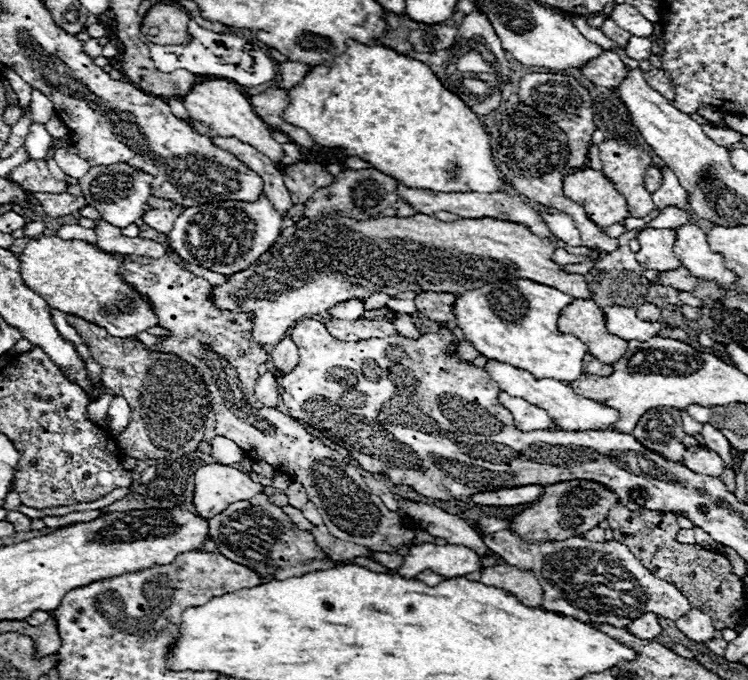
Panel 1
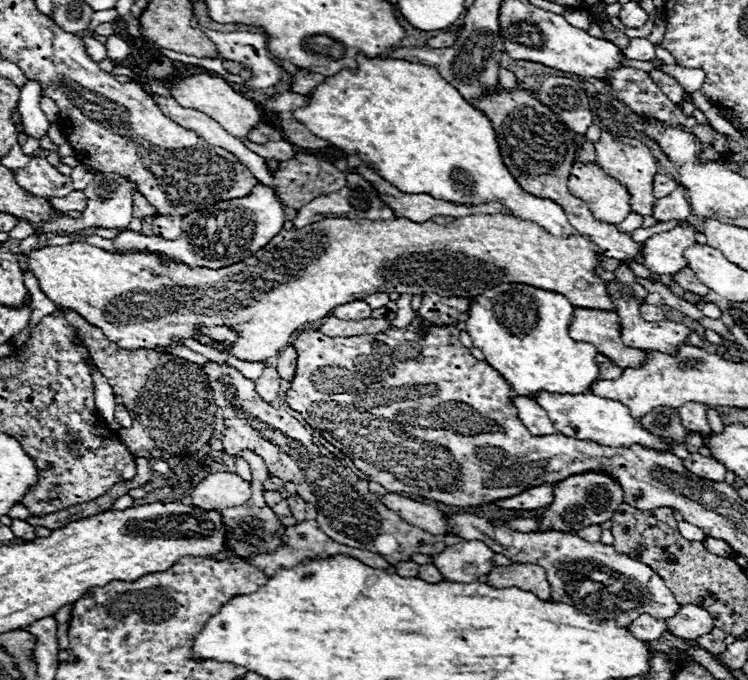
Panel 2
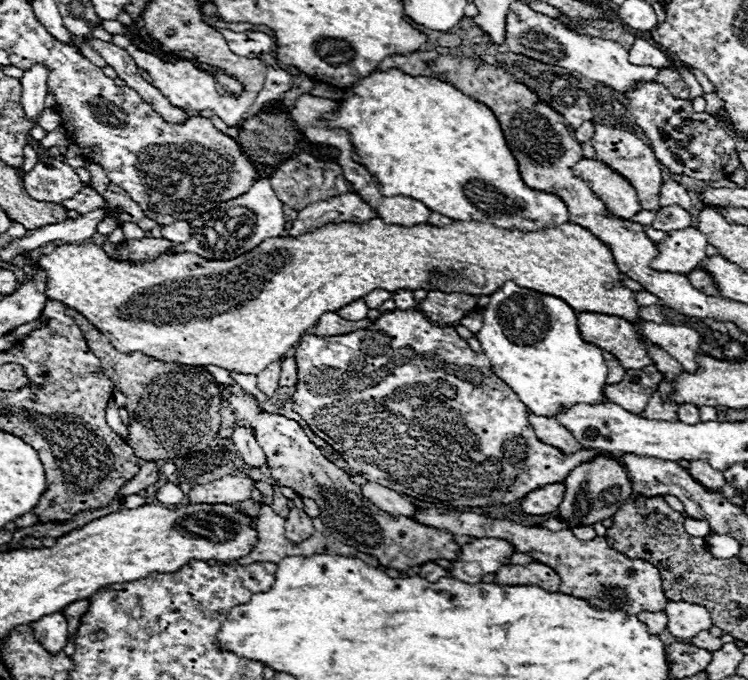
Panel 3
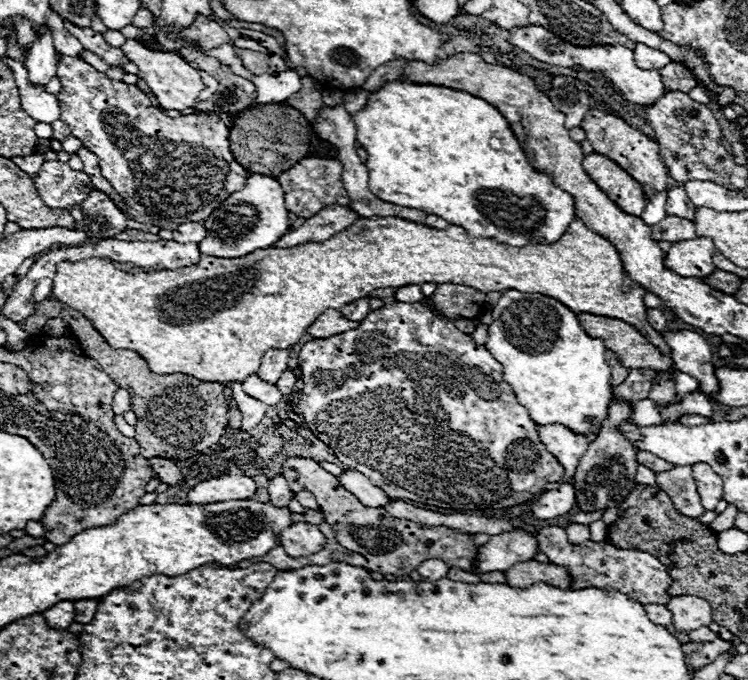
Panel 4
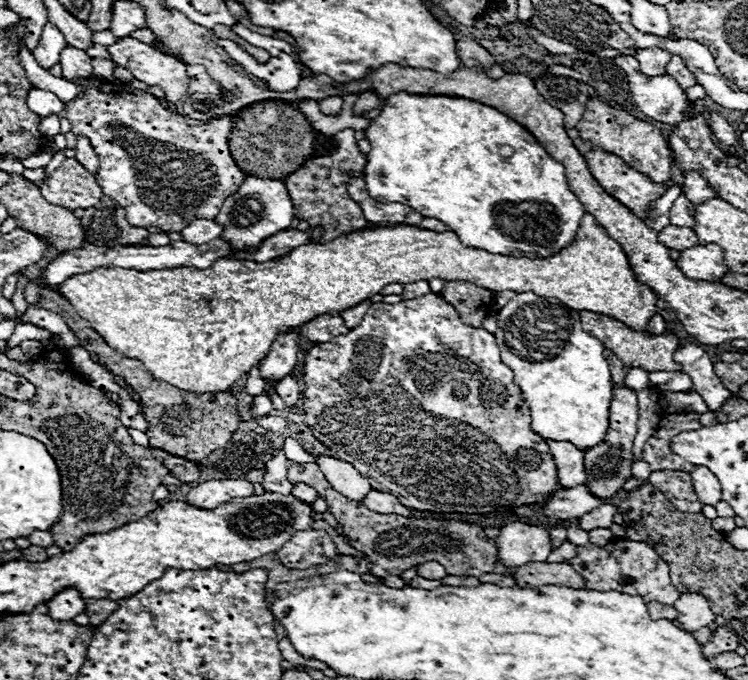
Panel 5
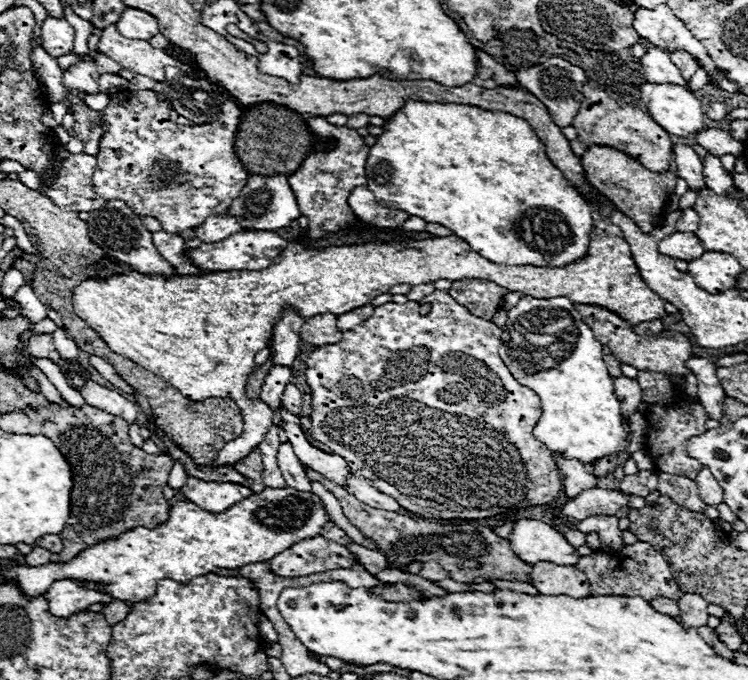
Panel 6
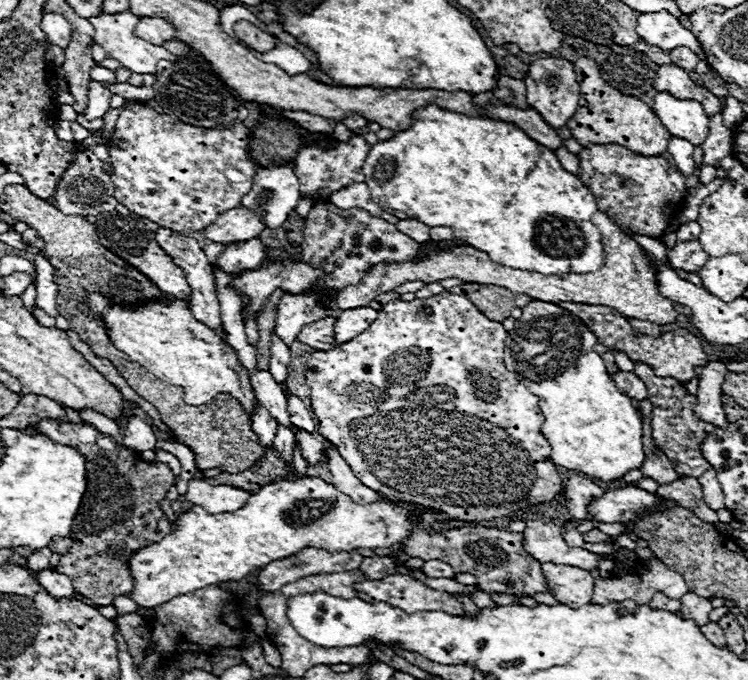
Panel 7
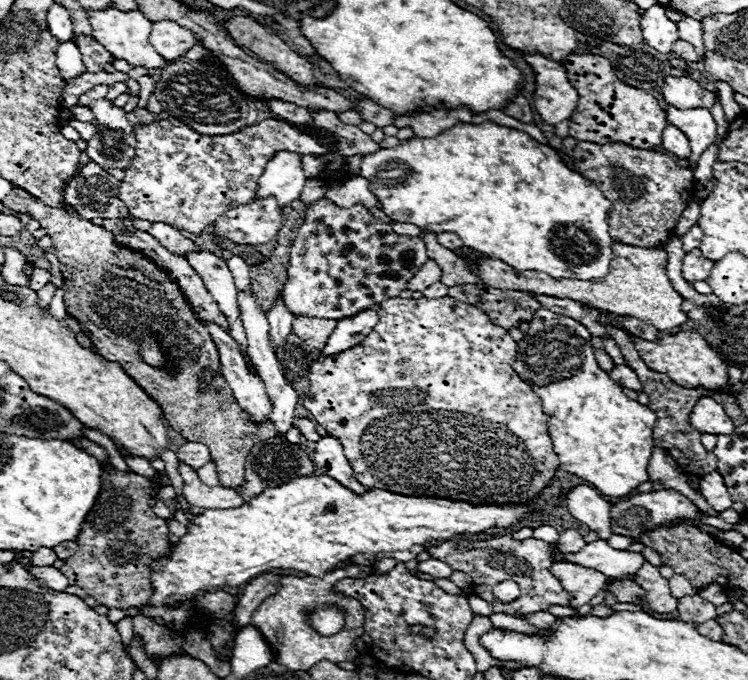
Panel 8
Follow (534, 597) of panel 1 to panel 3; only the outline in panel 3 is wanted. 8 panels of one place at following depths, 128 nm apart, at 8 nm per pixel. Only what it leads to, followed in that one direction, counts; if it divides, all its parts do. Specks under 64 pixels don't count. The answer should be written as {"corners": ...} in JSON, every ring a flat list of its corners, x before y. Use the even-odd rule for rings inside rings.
{"corners":[[530,562,530,564,506,564,496,572,496,584,500,586,540,586,546,592,558,592,560,588,560,578,558,574,540,562]]}

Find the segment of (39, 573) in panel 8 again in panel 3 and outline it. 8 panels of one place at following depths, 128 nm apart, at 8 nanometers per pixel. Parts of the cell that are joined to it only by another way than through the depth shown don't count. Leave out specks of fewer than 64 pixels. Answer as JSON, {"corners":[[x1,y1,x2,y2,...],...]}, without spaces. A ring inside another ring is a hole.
{"corners":[[58,612,54,616,44,616,38,624,32,624,34,638,50,652,58,654,66,646,66,618]]}

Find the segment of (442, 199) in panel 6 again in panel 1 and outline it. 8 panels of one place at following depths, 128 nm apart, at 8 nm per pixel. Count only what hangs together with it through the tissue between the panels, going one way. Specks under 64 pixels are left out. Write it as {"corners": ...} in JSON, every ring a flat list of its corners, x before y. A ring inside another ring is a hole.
{"corners":[[350,40,350,44,346,46,346,52,342,56,336,56,336,60,322,62,318,66,310,66,304,80,298,86,294,86,292,90,288,90,288,96,290,96,290,104,282,112,282,116,288,124,304,128,312,136,312,140,320,146,344,148,348,156,358,156,358,158,370,162,376,170,388,172,390,176,394,176,400,184,408,186,408,188,422,188,422,190,434,190,434,192,496,192,496,190,504,190,502,180,498,176,498,170,492,162,490,136,486,134,480,118,456,94,446,90,442,86,442,82,434,76,434,72,426,64,422,64,418,60,412,60,404,54,398,54,396,50,392,50,388,46,378,46,378,44,368,46,368,44,358,44,358,42],[542,210,540,214,542,214,542,220,548,224,548,228,554,232,554,236,558,236,568,246,582,246,580,232,574,228,570,216,554,210]]}

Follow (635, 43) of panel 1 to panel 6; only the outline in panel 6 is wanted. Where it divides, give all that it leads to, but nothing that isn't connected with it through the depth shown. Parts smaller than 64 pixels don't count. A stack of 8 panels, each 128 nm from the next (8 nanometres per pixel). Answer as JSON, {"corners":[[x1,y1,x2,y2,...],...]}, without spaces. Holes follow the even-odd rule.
{"corners":[[650,46,646,54,640,58,640,64,642,64,642,74,648,82,654,84,668,82,668,84,688,86,688,82,680,76,680,70,672,64,668,52,658,46]]}

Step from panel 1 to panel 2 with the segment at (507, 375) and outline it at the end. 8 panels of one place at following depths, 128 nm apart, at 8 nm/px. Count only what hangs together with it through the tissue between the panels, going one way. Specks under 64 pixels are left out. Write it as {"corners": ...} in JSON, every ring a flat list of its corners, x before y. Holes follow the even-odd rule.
{"corners":[[538,392,536,402,548,412,554,428,566,436,578,438,578,440,594,440,602,446,624,446,630,448,632,444,642,444,654,450,670,450,668,444,652,436,648,430,640,426,638,420,634,420,628,412,628,408,616,400,606,400,594,394,582,394,582,396,570,396,570,394,550,394,550,392]]}

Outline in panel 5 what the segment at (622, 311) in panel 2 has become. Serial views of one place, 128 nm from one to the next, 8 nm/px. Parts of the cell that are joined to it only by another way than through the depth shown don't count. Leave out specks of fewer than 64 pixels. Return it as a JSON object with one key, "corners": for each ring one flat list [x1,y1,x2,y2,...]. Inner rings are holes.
{"corners":[[698,342,680,344,674,352,674,362,678,362,682,372,692,378,694,390,704,398,710,410,718,410,718,406,722,406,732,396,714,374,712,360]]}

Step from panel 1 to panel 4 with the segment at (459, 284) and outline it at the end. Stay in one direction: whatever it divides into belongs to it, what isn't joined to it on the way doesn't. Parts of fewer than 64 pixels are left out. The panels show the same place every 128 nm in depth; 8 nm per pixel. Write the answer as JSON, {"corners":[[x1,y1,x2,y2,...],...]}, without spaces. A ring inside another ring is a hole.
{"corners":[[368,218,358,222,364,224,354,222,350,228,324,242,298,244,294,248,270,246,250,252,250,256,240,256,238,260,200,254,198,264,176,270,128,274,102,258,58,262,52,296,82,312,114,350,122,348,138,352,150,364,154,374,182,372,210,382,242,382,250,374,256,374,262,356,270,348,292,348,310,324,314,324,314,320,328,308,340,310,350,302,368,298,370,292,378,288,400,288,424,282,462,284,484,294,504,292,508,288,544,294,560,300,576,314,588,312,624,320,638,328,662,354,672,356,660,332,646,320,646,306,642,302,646,290,626,276,616,248,606,238,588,230,582,220,574,220,554,244,528,244,522,248,498,244,490,238,474,238,458,226,436,230,402,218],[676,368,674,370,668,370,668,372,660,372,656,374,656,380,652,382,652,392,650,392,650,400,662,410,664,406,668,406,670,402,674,402,676,398,676,384,674,384,674,376,676,374]]}

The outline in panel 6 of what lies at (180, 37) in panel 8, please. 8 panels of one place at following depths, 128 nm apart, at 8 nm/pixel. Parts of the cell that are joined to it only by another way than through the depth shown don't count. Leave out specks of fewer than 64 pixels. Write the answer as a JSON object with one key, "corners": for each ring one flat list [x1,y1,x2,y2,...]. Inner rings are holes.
{"corners":[[124,8,122,16,116,22,116,28,122,36,136,40,148,40,150,36,158,34,156,18,136,8]]}

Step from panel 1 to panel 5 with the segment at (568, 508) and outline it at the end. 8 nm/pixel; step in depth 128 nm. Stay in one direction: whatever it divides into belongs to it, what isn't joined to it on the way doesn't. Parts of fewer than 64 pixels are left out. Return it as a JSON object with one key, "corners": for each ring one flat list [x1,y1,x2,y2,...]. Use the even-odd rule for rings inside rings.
{"corners":[[614,386,614,404,610,406,610,436,596,444,594,448,584,452,584,468,586,468,586,488,590,494,608,500,616,492,622,490,624,482,632,476,632,444,636,436,636,422,638,422,638,400,636,392,630,388]]}

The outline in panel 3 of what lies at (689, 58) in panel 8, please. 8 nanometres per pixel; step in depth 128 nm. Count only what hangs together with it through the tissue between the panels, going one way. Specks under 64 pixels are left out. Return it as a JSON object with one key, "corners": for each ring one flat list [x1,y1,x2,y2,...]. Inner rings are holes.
{"corners":[[662,68,662,72,658,72,658,76,656,76,654,80,660,82,660,84,664,84,672,96,688,98,688,92,690,92,690,90,688,90,688,86,684,84,684,80,680,78,678,72,674,72,674,70,670,70,670,68]]}

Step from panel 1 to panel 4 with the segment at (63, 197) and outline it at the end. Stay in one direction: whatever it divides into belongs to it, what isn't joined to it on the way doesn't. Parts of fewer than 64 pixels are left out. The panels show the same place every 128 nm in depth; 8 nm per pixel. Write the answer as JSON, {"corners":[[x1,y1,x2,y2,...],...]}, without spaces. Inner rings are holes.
{"corners":[[90,192,86,200,78,206,84,214,80,228,96,230,96,238,112,238,126,230,126,216,116,208,116,204,104,192]]}

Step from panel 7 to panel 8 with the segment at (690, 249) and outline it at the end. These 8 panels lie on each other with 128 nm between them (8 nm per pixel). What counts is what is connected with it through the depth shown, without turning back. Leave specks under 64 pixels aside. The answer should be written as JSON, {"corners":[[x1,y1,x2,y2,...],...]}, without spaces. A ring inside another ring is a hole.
{"corners":[[698,248,690,250,684,254,682,260,682,274,688,282,698,282,698,280,706,280,706,276,710,274,710,268,714,266,712,260,704,258,702,252]]}

